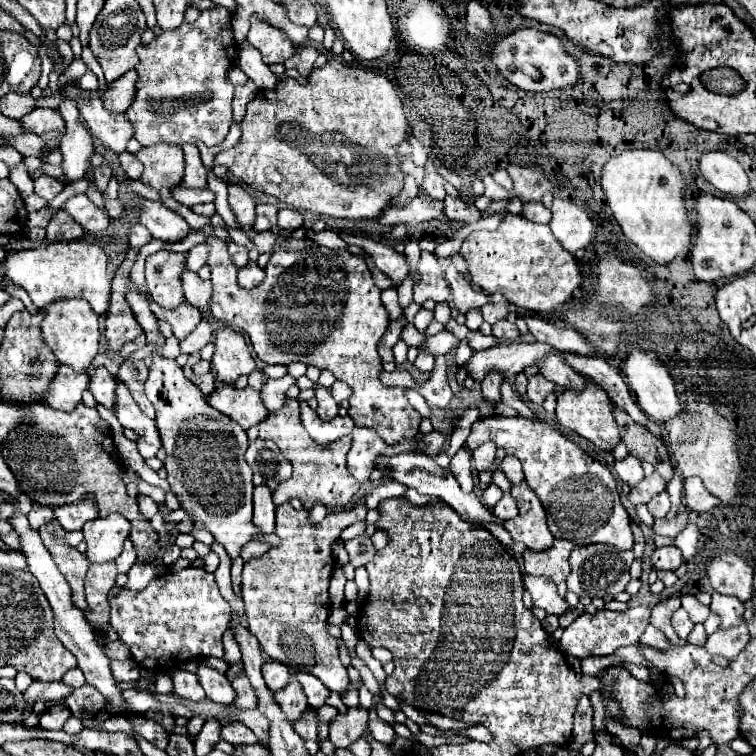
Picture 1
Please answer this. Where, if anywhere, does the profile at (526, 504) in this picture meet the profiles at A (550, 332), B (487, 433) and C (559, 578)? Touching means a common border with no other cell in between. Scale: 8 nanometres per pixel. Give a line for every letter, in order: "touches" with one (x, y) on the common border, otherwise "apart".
A: apart
B: touches (542, 506)
C: touches (542, 549)

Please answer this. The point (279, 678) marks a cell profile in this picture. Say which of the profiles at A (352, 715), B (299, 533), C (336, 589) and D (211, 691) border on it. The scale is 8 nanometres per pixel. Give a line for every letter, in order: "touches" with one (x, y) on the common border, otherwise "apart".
A: apart
B: touches (280, 662)
C: apart
D: apart

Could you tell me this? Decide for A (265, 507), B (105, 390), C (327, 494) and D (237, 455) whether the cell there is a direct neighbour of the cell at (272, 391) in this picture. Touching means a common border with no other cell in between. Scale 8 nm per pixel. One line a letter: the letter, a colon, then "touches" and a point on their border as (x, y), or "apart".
A: apart
B: apart
C: touches (279, 409)
D: apart

